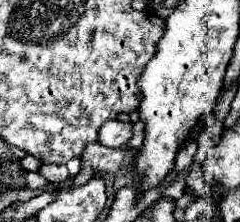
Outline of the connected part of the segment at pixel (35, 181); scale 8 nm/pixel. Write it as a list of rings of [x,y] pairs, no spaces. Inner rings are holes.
[[[28,172],[26,174],[26,186],[24,186],[24,190],[36,190],[36,188],[44,188],[48,182],[38,174],[38,172]]]

